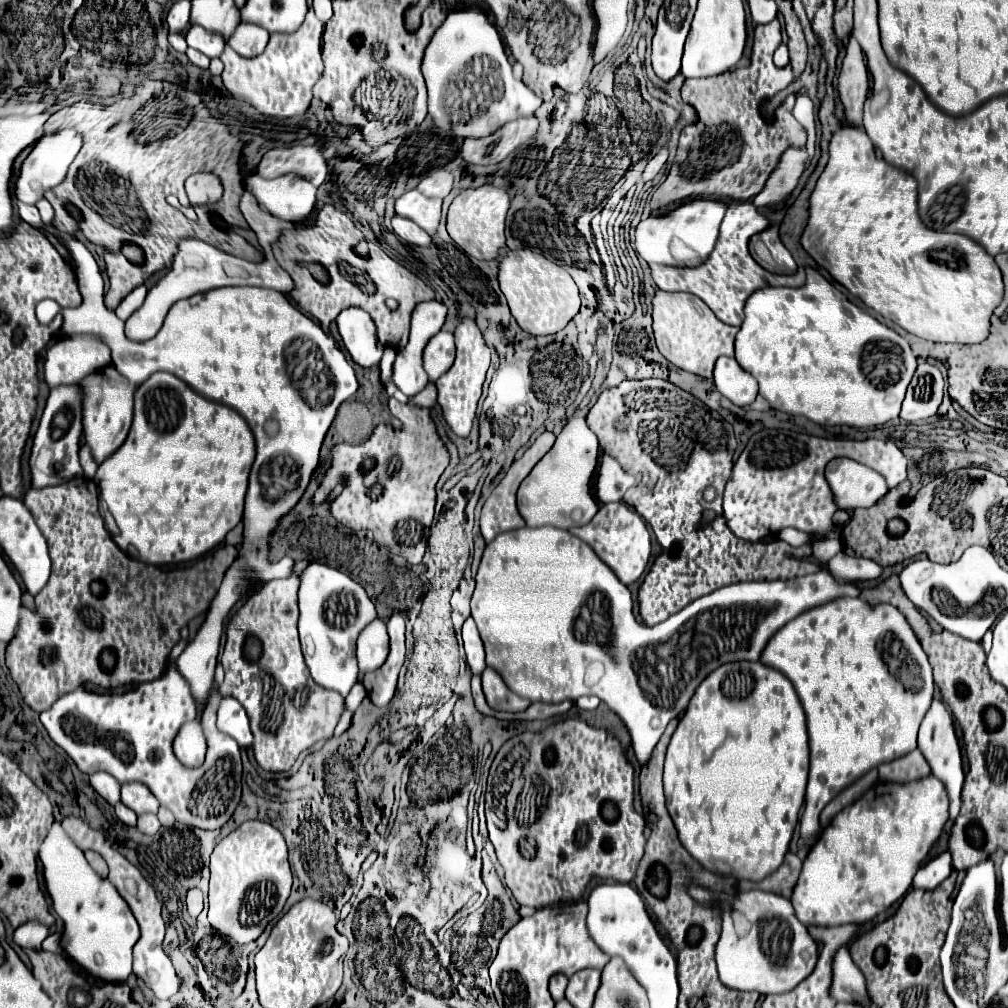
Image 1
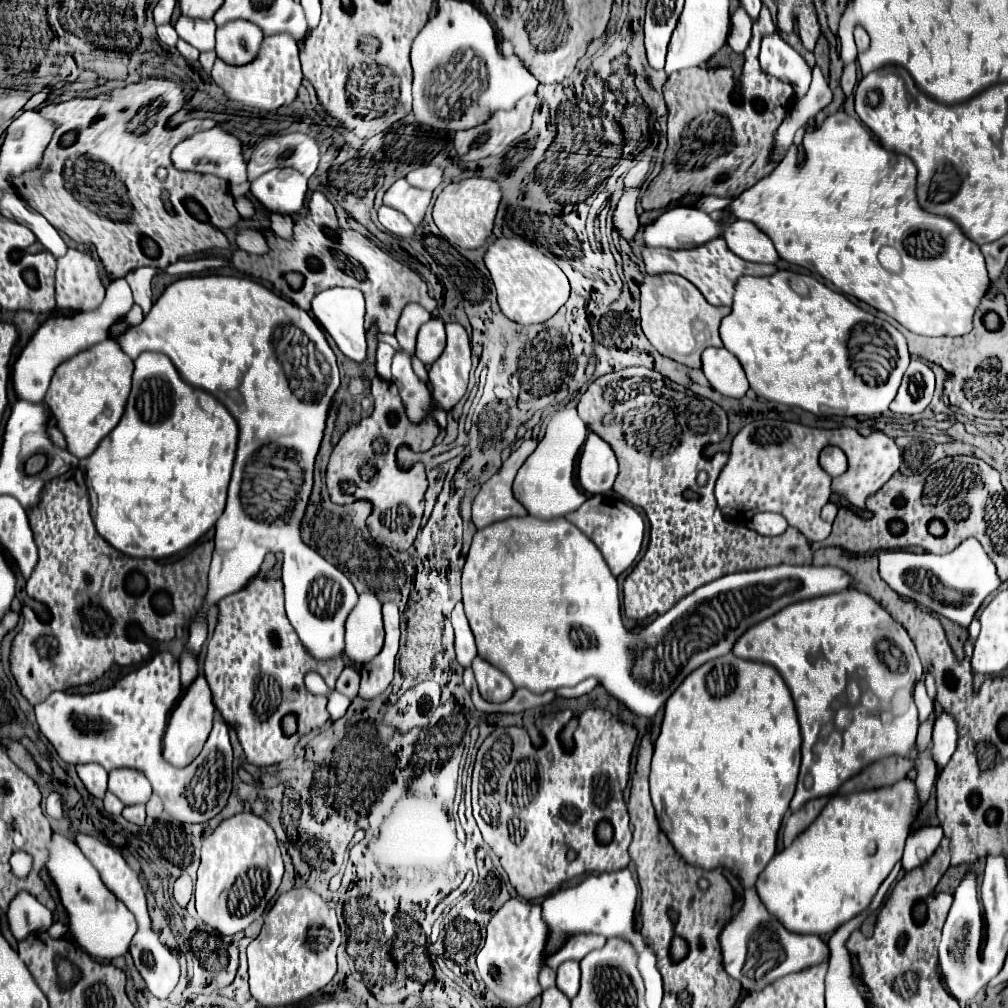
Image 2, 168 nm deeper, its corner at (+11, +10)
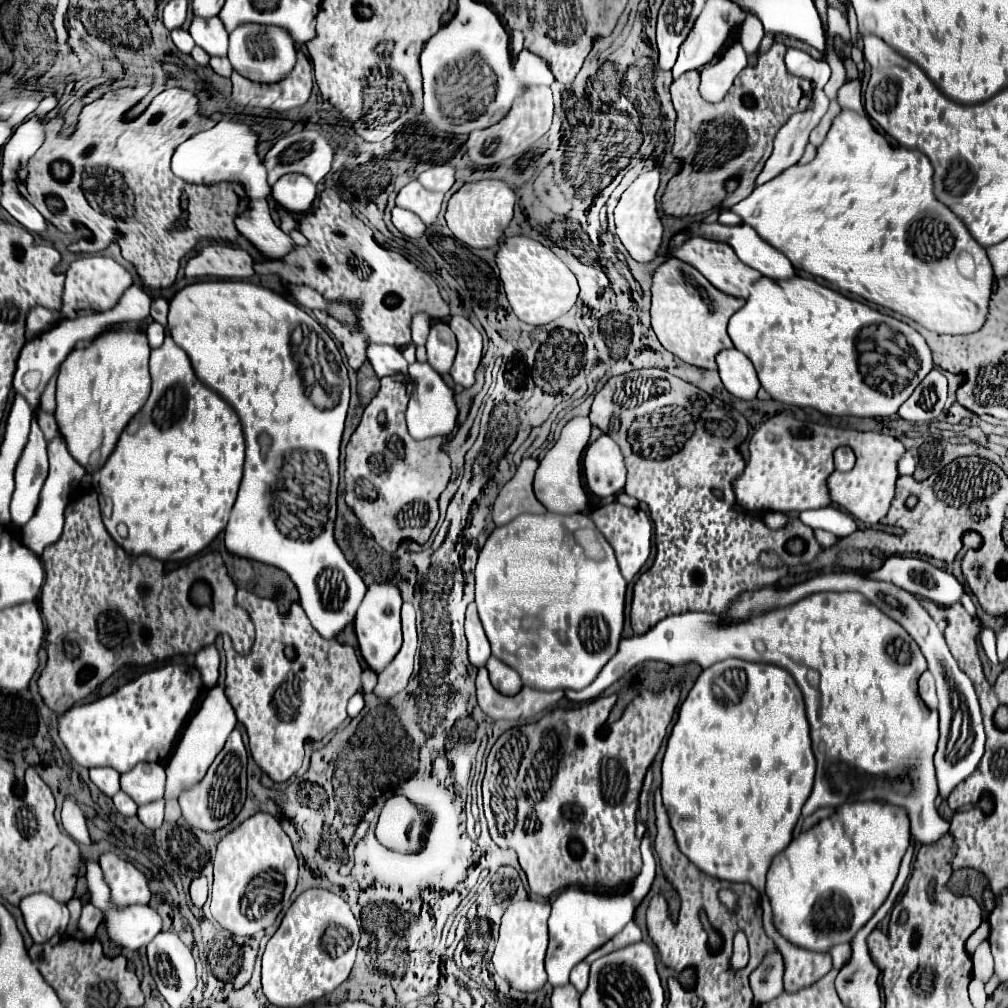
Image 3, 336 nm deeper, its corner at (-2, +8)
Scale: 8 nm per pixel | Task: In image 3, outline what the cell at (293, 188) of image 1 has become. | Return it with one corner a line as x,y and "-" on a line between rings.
285,174
273,184
273,198
289,212
307,212
315,196
315,184
303,174

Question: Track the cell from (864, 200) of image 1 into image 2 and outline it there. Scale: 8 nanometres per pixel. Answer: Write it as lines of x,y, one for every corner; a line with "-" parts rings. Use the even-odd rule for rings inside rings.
838,110
836,114
828,116
822,126
818,130
808,130
804,134
804,148
806,148
806,164
800,166
797,160
798,148
796,145
791,145
788,149
788,153
784,159
779,163
778,168
762,178
760,182
756,182
752,188
744,190
732,204
730,204
730,210
738,216
738,220
750,220
754,222
762,232
766,232
780,258
784,258
786,262
790,264
798,264
798,266
804,266
808,268
810,272
818,272
820,276
824,276
826,281
830,280
836,288
840,288
844,294
848,296
856,296
858,300
870,304
872,308
880,310
880,312
886,312
890,318
894,318
896,322
900,322
904,328
908,328
910,332
914,334
922,334
922,336
964,336
972,330
972,316
974,316
974,310
978,308
982,296
986,294
988,290
988,272
986,272
986,264
984,264
984,256
980,252
980,246
974,244
972,240
968,240
964,236
964,232
960,230
960,226
944,216
934,216
934,214
928,214
924,212
920,206
918,206
918,200
916,200
916,166
914,162
908,158
908,156
900,156
900,154
892,154
888,150
884,150
880,146
878,140
874,140
874,136
868,132
866,126
860,124
860,120
848,116
844,110
-
882,246
894,246
900,254
902,254
902,270
898,274
892,274
888,270
884,270
878,262
878,250

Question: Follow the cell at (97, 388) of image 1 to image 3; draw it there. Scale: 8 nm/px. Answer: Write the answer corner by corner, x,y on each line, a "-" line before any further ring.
125,322
109,326
101,336
97,336
87,348
75,348
61,364
61,372
57,378
57,408
55,420
63,440
69,446
71,456
91,474
97,468
89,464
89,456
99,450
101,464
115,450
115,444
127,426
127,422
143,408
151,392
151,376
149,376
149,342
147,342
147,324
145,322

